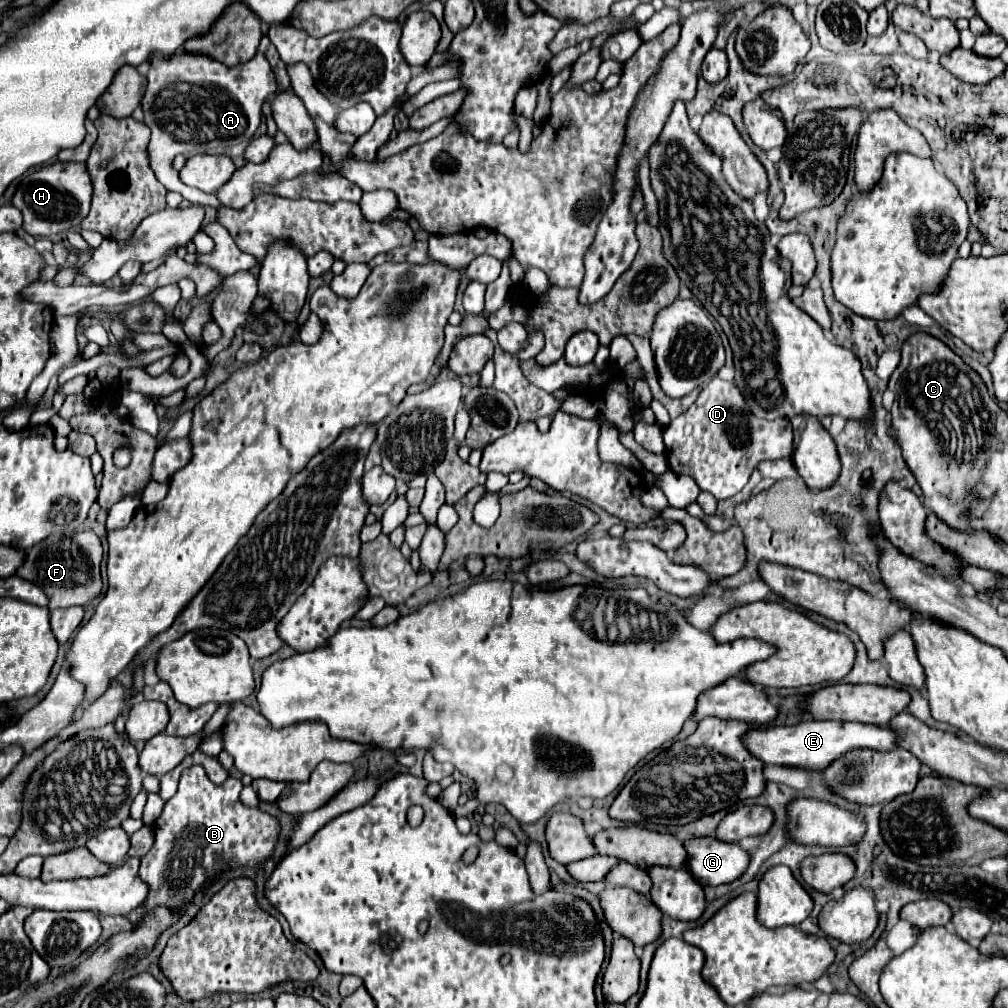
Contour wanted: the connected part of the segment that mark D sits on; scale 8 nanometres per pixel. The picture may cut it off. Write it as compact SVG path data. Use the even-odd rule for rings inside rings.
M714 377L700 391L698 399L694 401L694 405L686 413L672 419L662 429L662 437L664 437L664 443L666 443L666 457L668 457L670 469L676 471L678 475L694 477L698 487L702 491L710 491L716 499L728 499L728 497L736 495L738 491L742 491L742 487L750 479L750 473L754 471L754 467L758 467L758 463L762 459L790 457L792 455L792 441L794 441L792 425L788 423L788 419L766 421L766 419L754 417L748 411L746 403L744 403L744 397L736 389L736 385L730 383L730 381L722 381L718 377Z

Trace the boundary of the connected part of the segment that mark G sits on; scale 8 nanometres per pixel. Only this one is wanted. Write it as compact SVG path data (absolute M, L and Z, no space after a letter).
M694 837L694 839L688 839L684 841L684 847L686 847L686 853L688 853L688 859L686 859L686 869L692 873L692 877L702 883L702 885L720 885L720 883L730 883L734 879L738 879L746 867L748 867L748 853L742 851L738 845L734 843L724 843L724 841L718 841L716 837Z

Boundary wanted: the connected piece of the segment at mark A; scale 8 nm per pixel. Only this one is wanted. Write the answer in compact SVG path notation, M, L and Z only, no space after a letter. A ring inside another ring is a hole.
M180 51L172 57L152 55L146 79L148 87L142 97L142 111L144 123L152 129L148 149L156 177L168 187L168 191L178 191L194 205L220 207L220 201L214 195L206 195L178 183L178 171L172 169L172 159L176 155L188 157L192 153L204 153L218 147L250 143L260 127L264 99L270 93L276 93L276 79L270 63L264 55L256 53L248 63L228 67L208 55Z

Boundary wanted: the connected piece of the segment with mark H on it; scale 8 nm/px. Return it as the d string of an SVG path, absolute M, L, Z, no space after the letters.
M52 163L40 171L28 173L12 197L12 205L24 215L24 231L34 237L48 237L78 227L90 211L92 181L84 163Z

